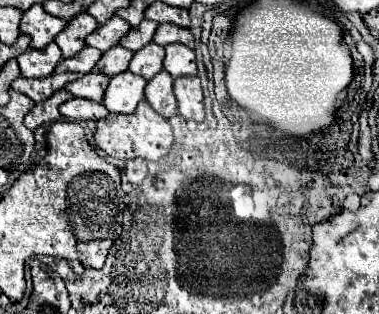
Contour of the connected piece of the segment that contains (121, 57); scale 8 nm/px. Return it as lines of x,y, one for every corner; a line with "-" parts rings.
115,45
109,51
105,51
97,63
97,69
109,77
119,75
123,71
127,71
127,65
131,61
133,53
129,49
125,49
123,45

